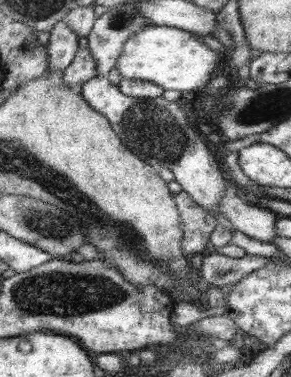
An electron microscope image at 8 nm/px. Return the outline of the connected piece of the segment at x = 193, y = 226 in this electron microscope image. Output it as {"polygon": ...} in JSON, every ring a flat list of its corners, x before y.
{"polygon":[[183,189,174,194,174,203,180,211,180,223,184,231,185,251,190,256,211,251,210,235,219,222,218,216,202,208]]}

